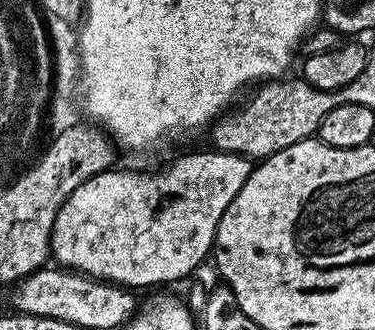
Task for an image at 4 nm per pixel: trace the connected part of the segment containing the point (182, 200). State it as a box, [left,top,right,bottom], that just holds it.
[51,150,254,289]

